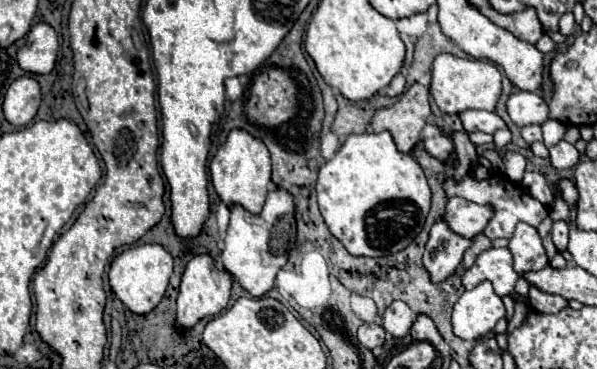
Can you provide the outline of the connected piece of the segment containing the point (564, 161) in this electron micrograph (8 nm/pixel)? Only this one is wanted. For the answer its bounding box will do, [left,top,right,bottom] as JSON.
[550,140,578,170]

